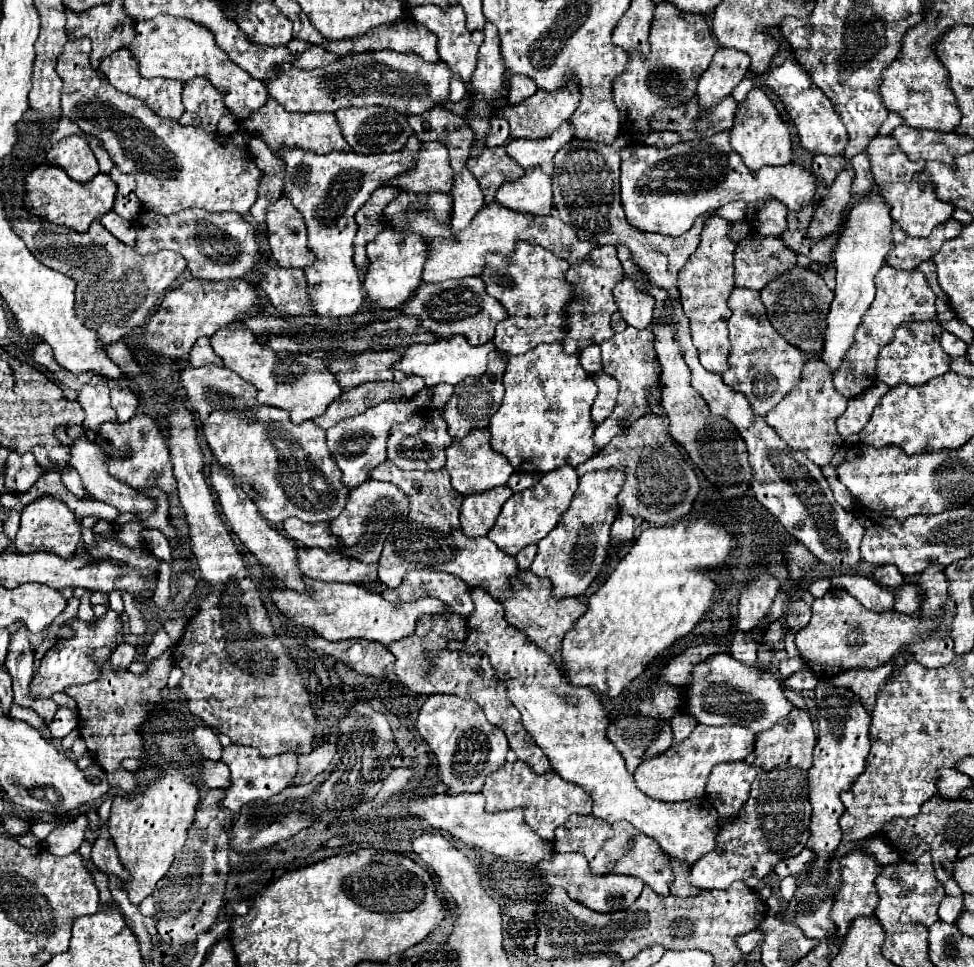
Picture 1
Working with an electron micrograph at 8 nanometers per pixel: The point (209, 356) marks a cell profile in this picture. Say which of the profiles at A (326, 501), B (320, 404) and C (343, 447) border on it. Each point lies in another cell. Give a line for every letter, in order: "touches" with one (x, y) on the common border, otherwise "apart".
A: touches (206, 364)
B: touches (215, 352)
C: apart

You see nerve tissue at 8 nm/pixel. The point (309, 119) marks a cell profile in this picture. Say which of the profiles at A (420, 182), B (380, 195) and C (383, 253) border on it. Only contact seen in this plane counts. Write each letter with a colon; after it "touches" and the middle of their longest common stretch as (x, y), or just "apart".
A: apart
B: apart
C: apart

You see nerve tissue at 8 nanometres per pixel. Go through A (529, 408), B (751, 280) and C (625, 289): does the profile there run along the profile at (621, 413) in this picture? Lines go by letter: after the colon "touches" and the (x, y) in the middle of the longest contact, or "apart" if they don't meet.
A: touches (593, 439)
B: apart
C: touches (638, 328)

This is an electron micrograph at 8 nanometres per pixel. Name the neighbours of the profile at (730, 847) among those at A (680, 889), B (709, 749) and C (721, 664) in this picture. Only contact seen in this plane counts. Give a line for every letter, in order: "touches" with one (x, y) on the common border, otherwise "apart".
A: touches (691, 884)
B: touches (754, 742)
C: touches (776, 723)

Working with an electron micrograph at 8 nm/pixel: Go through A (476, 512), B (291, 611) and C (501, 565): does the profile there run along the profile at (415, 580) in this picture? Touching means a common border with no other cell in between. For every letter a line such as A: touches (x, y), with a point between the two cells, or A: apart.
A: apart
B: touches (416, 599)
C: touches (430, 570)

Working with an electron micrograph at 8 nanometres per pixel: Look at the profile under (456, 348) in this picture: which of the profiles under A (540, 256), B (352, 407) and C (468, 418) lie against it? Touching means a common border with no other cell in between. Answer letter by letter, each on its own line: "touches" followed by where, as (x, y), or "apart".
A: touches (495, 346)
B: touches (419, 376)
C: touches (477, 376)

